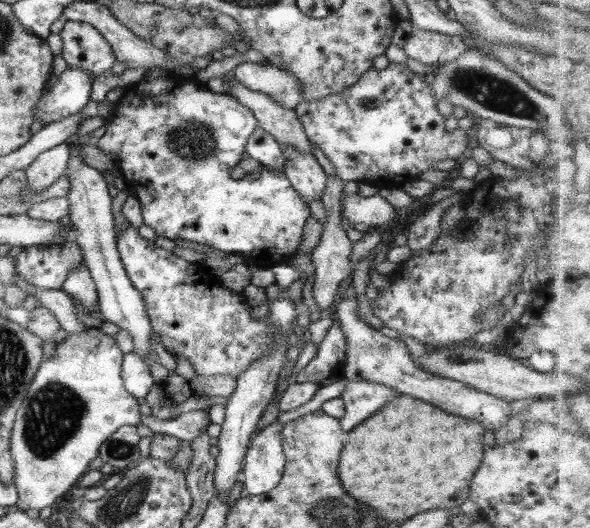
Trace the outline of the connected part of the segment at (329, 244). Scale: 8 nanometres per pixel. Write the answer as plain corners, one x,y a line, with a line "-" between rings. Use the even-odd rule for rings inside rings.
338,175
327,176
327,184
322,193
322,204
328,210
328,217
324,221
323,229
321,232
320,241
318,245
312,249
310,259
315,266
314,284
312,284
312,294
316,300
322,314
328,315
328,310
334,300
338,296
338,286
342,280
346,280
353,272
352,263
350,263
350,254
352,254
353,242
347,235
347,231
342,228
342,205
341,196
344,190
346,181
339,179

